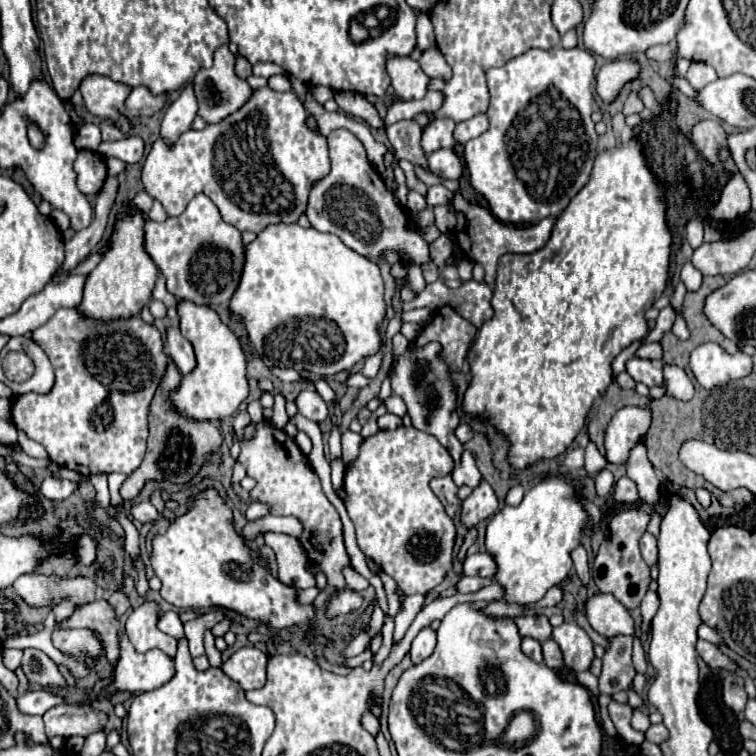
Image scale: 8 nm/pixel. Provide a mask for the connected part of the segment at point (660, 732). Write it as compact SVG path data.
M655 724L651 726L647 732L645 732L645 738L649 742L655 742L655 744L661 744L665 738L667 738L667 728L663 724Z

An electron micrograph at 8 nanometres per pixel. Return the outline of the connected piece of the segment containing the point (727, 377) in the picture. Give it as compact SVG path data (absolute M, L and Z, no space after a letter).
M703 344L691 352L689 368L707 390L745 378L753 370L751 356L743 354L741 348L735 354L727 354L723 348L705 348Z

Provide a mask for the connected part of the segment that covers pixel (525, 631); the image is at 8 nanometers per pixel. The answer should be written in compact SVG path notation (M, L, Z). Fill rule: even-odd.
M525 614L525 616L515 618L515 622L519 626L521 636L531 636L539 642L551 638L551 624L549 624L547 616L543 616L543 614L533 614L533 616Z

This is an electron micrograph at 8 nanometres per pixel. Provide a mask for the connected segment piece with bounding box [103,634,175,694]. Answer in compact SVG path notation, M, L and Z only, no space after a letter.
M126 634L120 637L120 658L115 666L115 680L103 694L115 694L117 690L147 692L163 686L175 674L175 662L161 650L149 650L147 654L135 652Z

